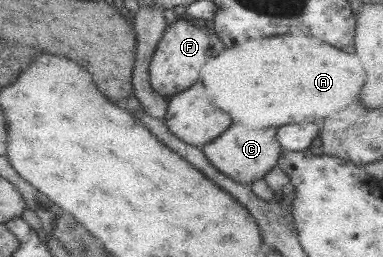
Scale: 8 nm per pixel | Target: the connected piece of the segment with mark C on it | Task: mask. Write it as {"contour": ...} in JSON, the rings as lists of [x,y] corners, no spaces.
{"contour":[[[232,123],[222,134],[213,138],[210,142],[200,146],[204,156],[211,165],[235,180],[249,186],[254,180],[260,180],[277,163],[281,146],[275,137],[277,127],[266,129],[249,129],[240,123]]]}

